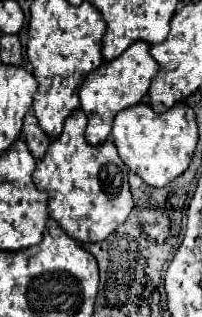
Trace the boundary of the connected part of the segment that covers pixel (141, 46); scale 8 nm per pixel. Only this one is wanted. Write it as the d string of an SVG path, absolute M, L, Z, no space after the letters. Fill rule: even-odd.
M136 41L120 57L104 61L98 69L94 69L86 77L78 95L80 95L80 107L86 111L88 117L88 127L86 127L88 143L102 143L102 139L108 139L116 113L144 99L156 71L158 63L150 55L150 45L146 45L144 41Z

